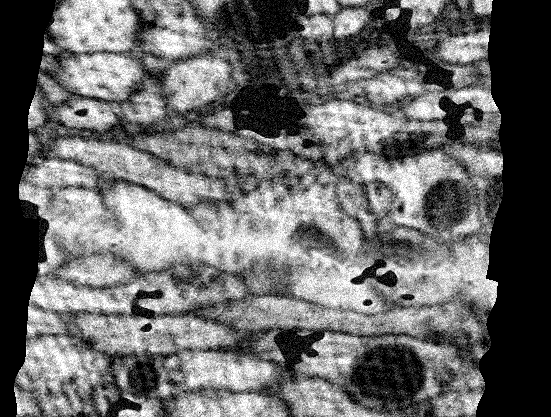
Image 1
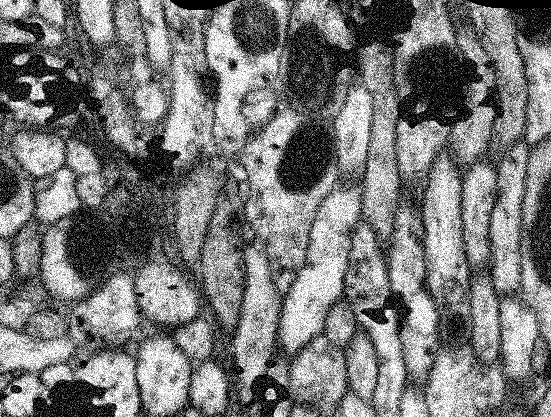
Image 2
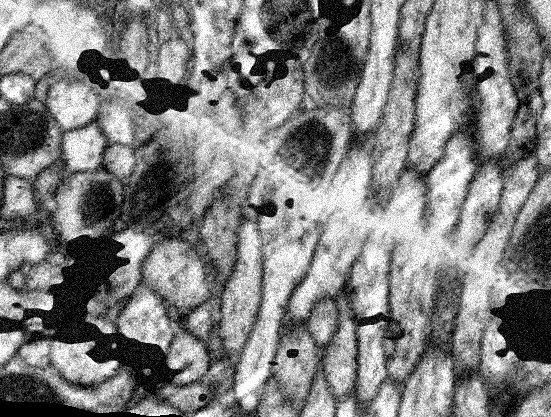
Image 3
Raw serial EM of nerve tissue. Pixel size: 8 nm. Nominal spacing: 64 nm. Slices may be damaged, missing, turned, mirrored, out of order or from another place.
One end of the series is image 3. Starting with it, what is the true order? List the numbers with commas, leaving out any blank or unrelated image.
3, 2, 1

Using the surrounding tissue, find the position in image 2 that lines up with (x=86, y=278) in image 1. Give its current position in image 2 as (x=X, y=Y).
(x=368, y=386)

